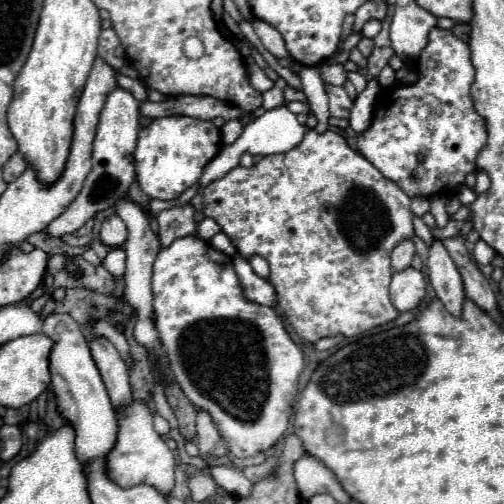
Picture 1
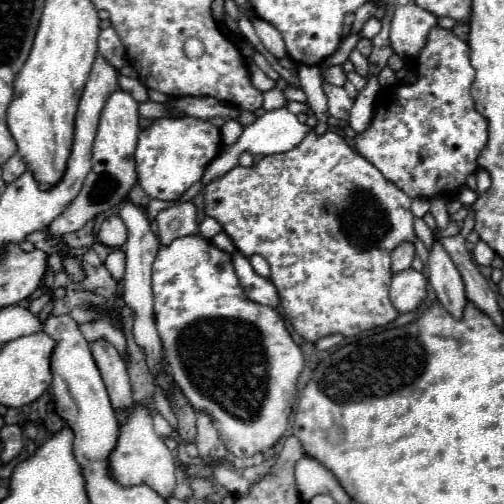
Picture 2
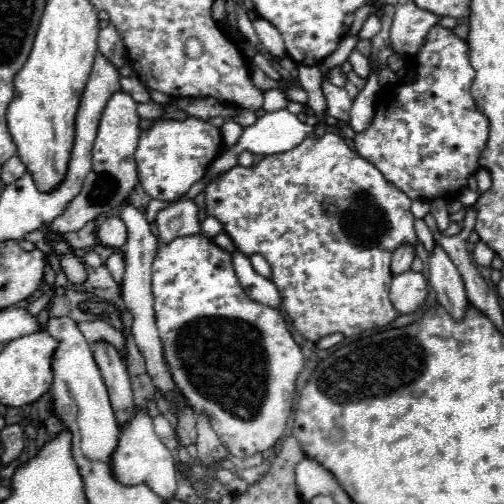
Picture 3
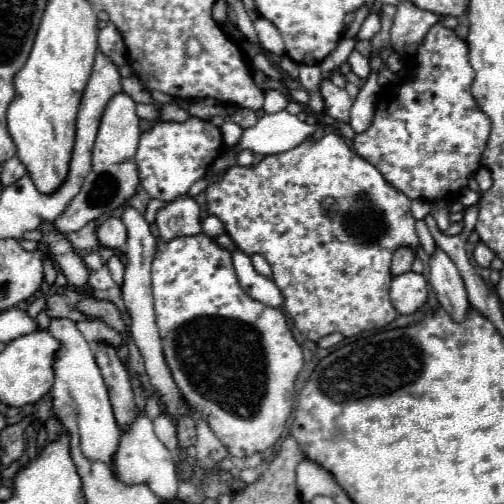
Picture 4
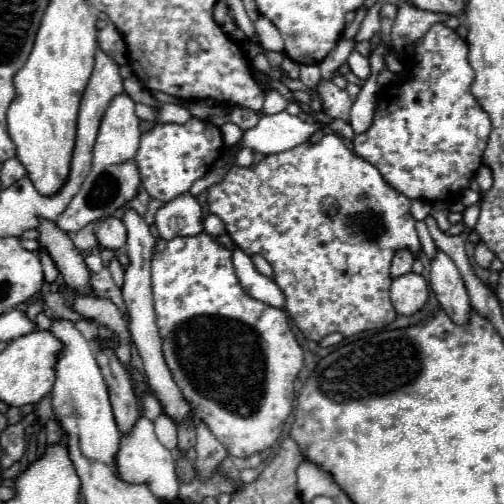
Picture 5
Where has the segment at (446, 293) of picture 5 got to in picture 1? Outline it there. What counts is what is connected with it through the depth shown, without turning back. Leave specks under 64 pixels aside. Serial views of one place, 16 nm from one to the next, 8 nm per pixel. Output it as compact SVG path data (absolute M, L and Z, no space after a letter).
M434 240L428 248L428 276L444 308L454 316L460 316L464 304L464 284L456 264L452 262L442 240Z

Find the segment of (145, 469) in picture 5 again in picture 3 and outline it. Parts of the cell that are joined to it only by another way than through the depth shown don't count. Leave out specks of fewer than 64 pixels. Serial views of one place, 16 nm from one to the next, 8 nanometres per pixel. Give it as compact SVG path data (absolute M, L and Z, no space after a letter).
M136 408L134 416L126 424L122 424L120 440L110 458L110 466L112 466L112 476L124 486L148 484L164 500L170 500L174 496L174 490L177 488L176 462L172 452L156 436L152 418L148 416L146 408Z

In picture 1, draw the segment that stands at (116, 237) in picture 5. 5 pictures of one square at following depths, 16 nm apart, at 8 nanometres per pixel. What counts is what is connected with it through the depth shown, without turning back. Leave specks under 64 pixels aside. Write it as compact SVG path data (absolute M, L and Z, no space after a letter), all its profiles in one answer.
M112 214L110 218L106 218L102 222L102 228L100 228L100 240L112 248L118 248L126 242L126 224L122 222L120 216Z

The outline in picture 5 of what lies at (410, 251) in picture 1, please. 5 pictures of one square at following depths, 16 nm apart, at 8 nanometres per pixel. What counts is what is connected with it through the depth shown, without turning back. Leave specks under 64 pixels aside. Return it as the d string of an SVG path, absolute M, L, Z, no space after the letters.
M408 248L396 250L396 254L394 254L394 258L392 258L392 268L390 268L392 278L402 276L404 272L410 272L410 270L412 270L412 262L414 262L414 254L412 254Z

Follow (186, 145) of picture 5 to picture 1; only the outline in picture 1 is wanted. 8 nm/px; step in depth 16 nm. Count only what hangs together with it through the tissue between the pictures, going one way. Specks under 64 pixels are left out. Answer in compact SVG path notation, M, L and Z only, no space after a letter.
M190 116L154 118L138 134L138 146L134 150L136 180L146 196L158 200L174 200L186 188L198 182L204 164L208 164L208 160L220 152L220 146L220 130L208 120Z

